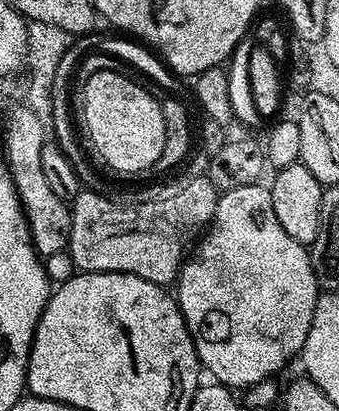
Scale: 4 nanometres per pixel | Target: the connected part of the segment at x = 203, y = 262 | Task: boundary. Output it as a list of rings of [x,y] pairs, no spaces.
[[[263,183],[234,186],[233,188],[223,189],[219,193],[219,200],[214,210],[211,224],[206,231],[199,237],[194,251],[181,263],[180,271],[174,285],[174,295],[179,304],[186,326],[190,330],[190,338],[196,347],[196,353],[200,359],[203,371],[208,372],[213,381],[223,384],[231,390],[247,389],[258,380],[267,380],[275,377],[275,372],[280,372],[291,360],[295,361],[299,357],[302,346],[306,342],[306,334],[310,334],[310,322],[314,322],[314,306],[318,295],[318,285],[316,283],[316,271],[312,269],[312,258],[309,249],[305,245],[294,242],[286,230],[282,230],[282,225],[278,223],[278,218],[274,214],[274,202],[272,201],[272,189]]]

